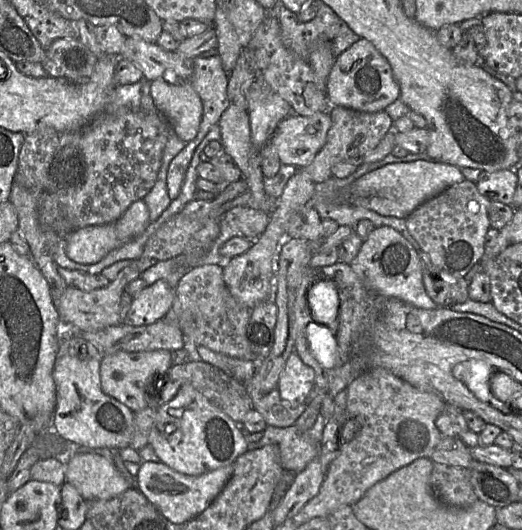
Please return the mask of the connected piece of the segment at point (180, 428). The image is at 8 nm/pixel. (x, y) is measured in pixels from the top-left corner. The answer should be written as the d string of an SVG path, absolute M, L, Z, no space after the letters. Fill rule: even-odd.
M190 383L182 385L174 398L157 408L148 444L160 462L181 474L191 476L232 465L238 456L248 450L239 424L213 405Z

